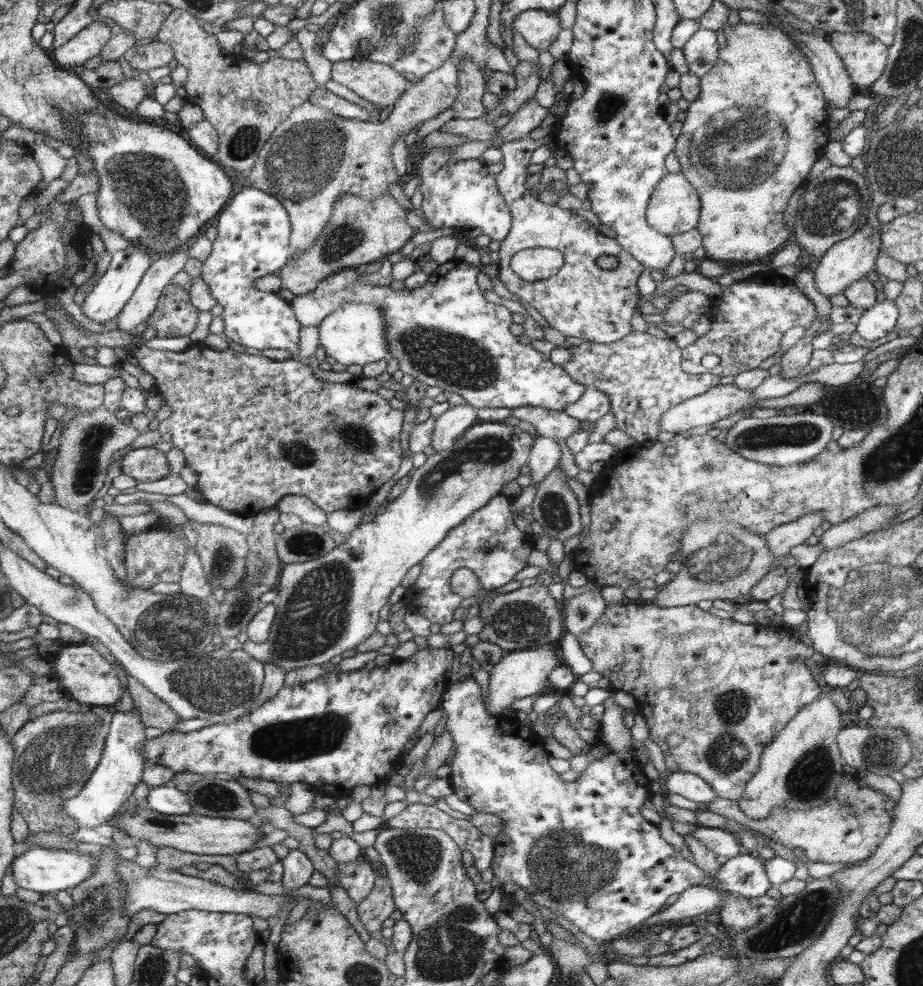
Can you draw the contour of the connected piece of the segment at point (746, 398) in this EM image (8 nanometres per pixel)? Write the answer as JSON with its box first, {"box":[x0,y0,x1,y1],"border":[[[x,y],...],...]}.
{"box":[660,383,759,435],"border":[[[732,383],[713,386],[704,394],[685,400],[678,406],[671,408],[669,412],[666,412],[660,420],[660,430],[678,435],[683,431],[686,432],[686,430],[696,428],[696,426],[713,425],[722,418],[728,418],[731,414],[740,412],[740,410],[744,410],[748,406],[754,406],[759,399],[752,395],[752,391],[752,389],[740,389]]]}

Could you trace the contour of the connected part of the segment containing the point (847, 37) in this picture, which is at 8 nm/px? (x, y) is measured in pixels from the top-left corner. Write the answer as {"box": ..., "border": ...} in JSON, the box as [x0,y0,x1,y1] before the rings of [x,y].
{"box":[828,32,888,88],"border":[[[831,32],[828,40],[843,60],[856,88],[870,87],[884,73],[888,46],[867,32]]]}

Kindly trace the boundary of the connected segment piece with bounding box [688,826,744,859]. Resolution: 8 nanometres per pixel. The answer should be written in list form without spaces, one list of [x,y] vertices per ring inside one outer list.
[[[699,826],[696,830],[688,832],[696,840],[702,841],[717,856],[734,858],[744,852],[743,846],[730,831],[724,829]]]

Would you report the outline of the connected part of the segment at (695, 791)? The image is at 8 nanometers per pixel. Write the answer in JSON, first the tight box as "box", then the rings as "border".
{"box":[666,772,717,802],"border":[[[686,772],[670,773],[666,776],[667,792],[680,794],[694,802],[712,802],[717,792],[710,787],[702,778]]]}

